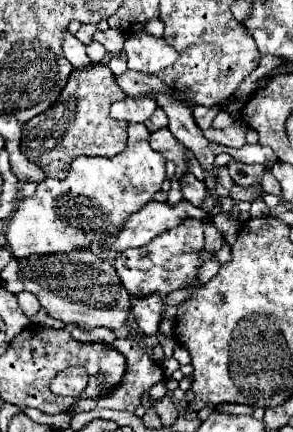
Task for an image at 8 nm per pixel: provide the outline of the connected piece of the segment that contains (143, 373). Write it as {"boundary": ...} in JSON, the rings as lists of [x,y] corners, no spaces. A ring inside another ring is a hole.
{"boundary":[[[115,340],[115,348],[127,358],[127,374],[119,388],[111,394],[95,400],[79,400],[79,412],[93,408],[111,408],[111,410],[129,410],[133,412],[141,404],[141,394],[163,380],[163,368],[153,362],[147,352],[133,340]]]}

